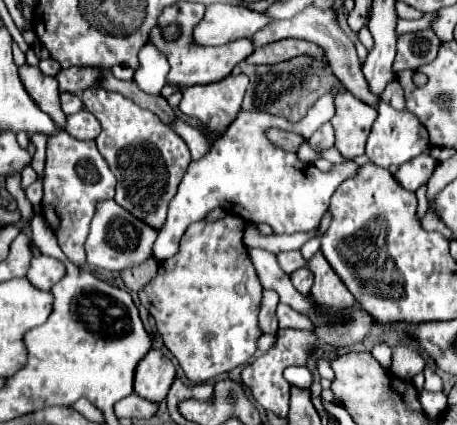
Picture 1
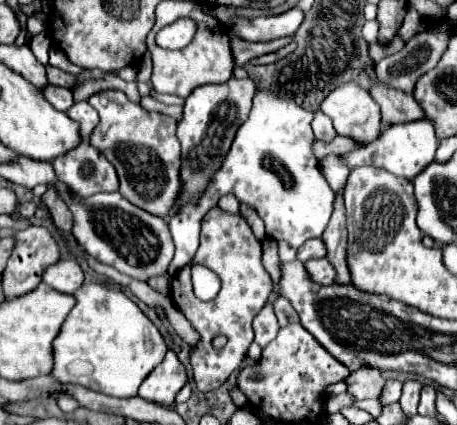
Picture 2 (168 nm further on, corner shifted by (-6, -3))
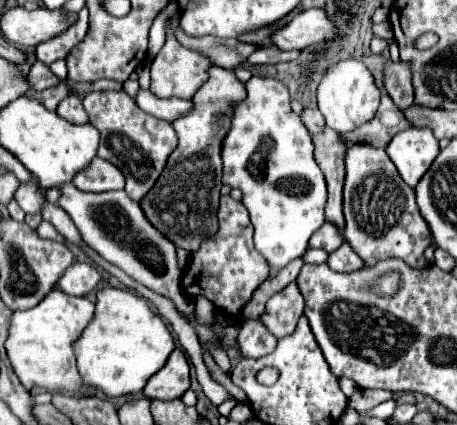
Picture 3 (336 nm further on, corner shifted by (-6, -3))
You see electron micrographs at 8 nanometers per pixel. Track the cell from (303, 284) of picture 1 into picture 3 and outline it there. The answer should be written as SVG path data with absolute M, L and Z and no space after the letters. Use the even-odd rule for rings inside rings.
M343 242L333 254L329 254L327 264L335 268L335 272L353 272L363 268L363 258L349 246L349 242Z

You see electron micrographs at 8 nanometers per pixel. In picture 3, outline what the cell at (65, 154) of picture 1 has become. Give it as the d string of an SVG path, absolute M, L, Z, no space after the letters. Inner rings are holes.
M95 158L95 164L87 168L87 172L79 172L73 182L83 192L109 192L109 190L123 190L125 176L119 168L103 158Z

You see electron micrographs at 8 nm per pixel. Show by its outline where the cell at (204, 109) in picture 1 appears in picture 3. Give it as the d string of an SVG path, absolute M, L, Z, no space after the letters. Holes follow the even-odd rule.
M211 66L207 70L209 80L197 90L195 96L195 112L189 112L181 120L173 124L179 144L169 156L159 180L155 182L153 190L145 194L141 200L141 208L145 212L145 218L157 228L165 238L169 238L177 248L185 248L187 252L197 252L201 242L209 240L211 236L217 234L219 222L217 222L217 210L219 210L219 190L221 190L221 156L219 156L219 142L223 140L223 134L227 134L229 120L231 120L231 104L235 100L241 100L247 96L243 92L243 84L237 80L233 70L225 70L219 66Z

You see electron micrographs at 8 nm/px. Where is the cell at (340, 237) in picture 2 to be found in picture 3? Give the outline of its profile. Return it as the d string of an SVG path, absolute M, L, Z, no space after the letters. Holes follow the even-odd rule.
M325 126L321 132L313 134L313 144L315 144L315 160L325 174L329 188L325 216L337 228L343 228L341 200L343 200L343 180L345 180L345 162L343 162L347 150L345 140L335 130Z

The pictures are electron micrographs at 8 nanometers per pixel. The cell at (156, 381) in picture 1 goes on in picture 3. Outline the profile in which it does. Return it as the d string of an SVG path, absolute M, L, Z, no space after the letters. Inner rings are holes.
M175 348L167 364L149 378L147 386L143 388L143 394L151 400L153 398L175 400L181 398L187 390L189 390L189 362L183 350Z

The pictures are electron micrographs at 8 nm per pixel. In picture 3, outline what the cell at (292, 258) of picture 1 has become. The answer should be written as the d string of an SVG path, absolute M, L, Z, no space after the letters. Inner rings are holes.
M325 222L323 228L319 228L319 232L315 232L315 236L311 236L309 240L309 248L323 248L327 252L335 252L341 244L343 244L343 234L331 222Z

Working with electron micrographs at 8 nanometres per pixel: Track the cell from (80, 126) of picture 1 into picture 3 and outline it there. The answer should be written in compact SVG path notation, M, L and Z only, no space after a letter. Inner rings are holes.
M67 96L59 102L57 110L55 110L61 118L69 120L69 122L75 122L75 124L87 124L87 114L83 112L83 106L81 106L81 100L77 96Z

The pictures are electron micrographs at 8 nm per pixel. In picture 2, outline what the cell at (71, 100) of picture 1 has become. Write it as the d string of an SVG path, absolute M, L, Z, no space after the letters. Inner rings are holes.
M47 86L43 90L43 96L51 102L51 106L59 112L67 112L73 104L73 94L69 88L59 88L59 86Z

